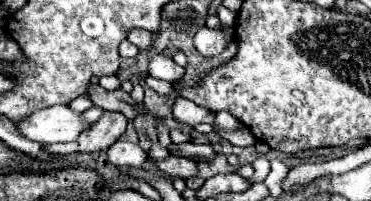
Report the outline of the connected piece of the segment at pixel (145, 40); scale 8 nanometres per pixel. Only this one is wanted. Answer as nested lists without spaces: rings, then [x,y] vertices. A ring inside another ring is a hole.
[[[133,28],[133,30],[129,30],[129,36],[127,36],[137,48],[141,48],[141,50],[147,50],[149,46],[151,46],[151,32],[147,32],[147,30],[141,30],[141,28]]]

